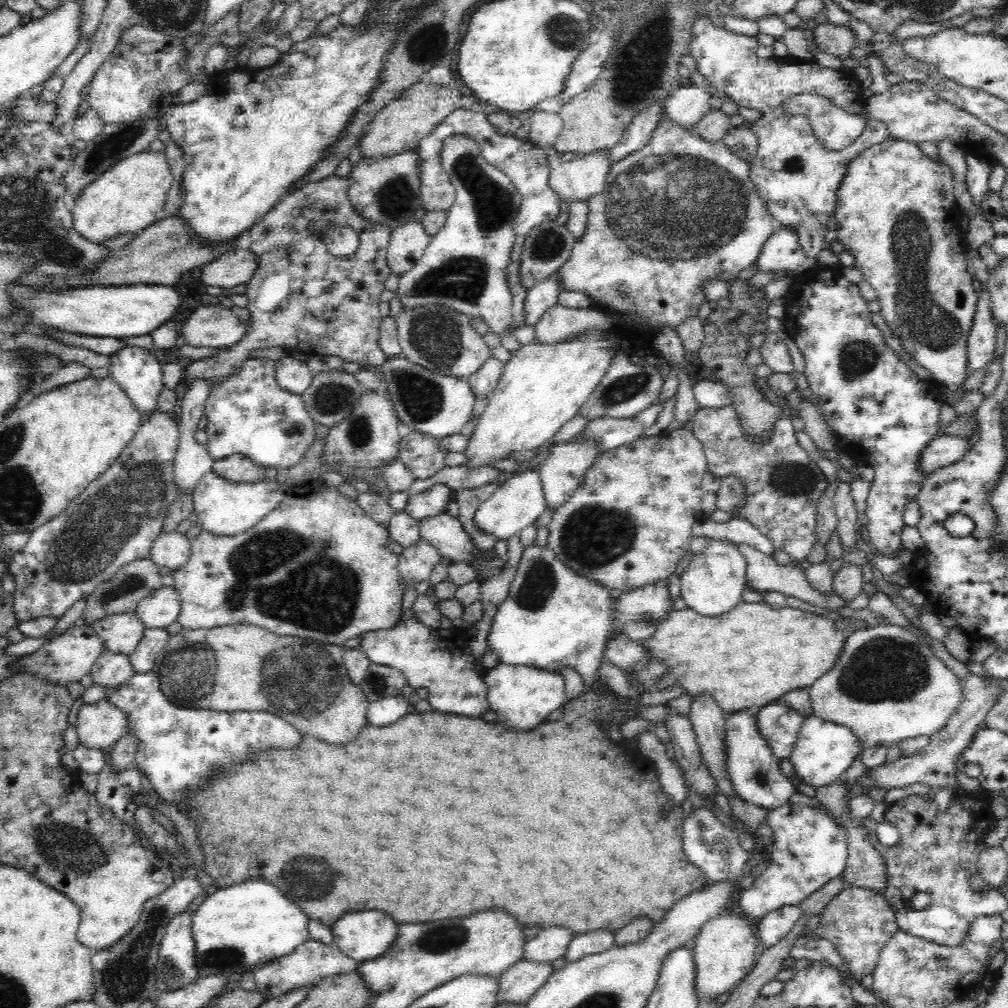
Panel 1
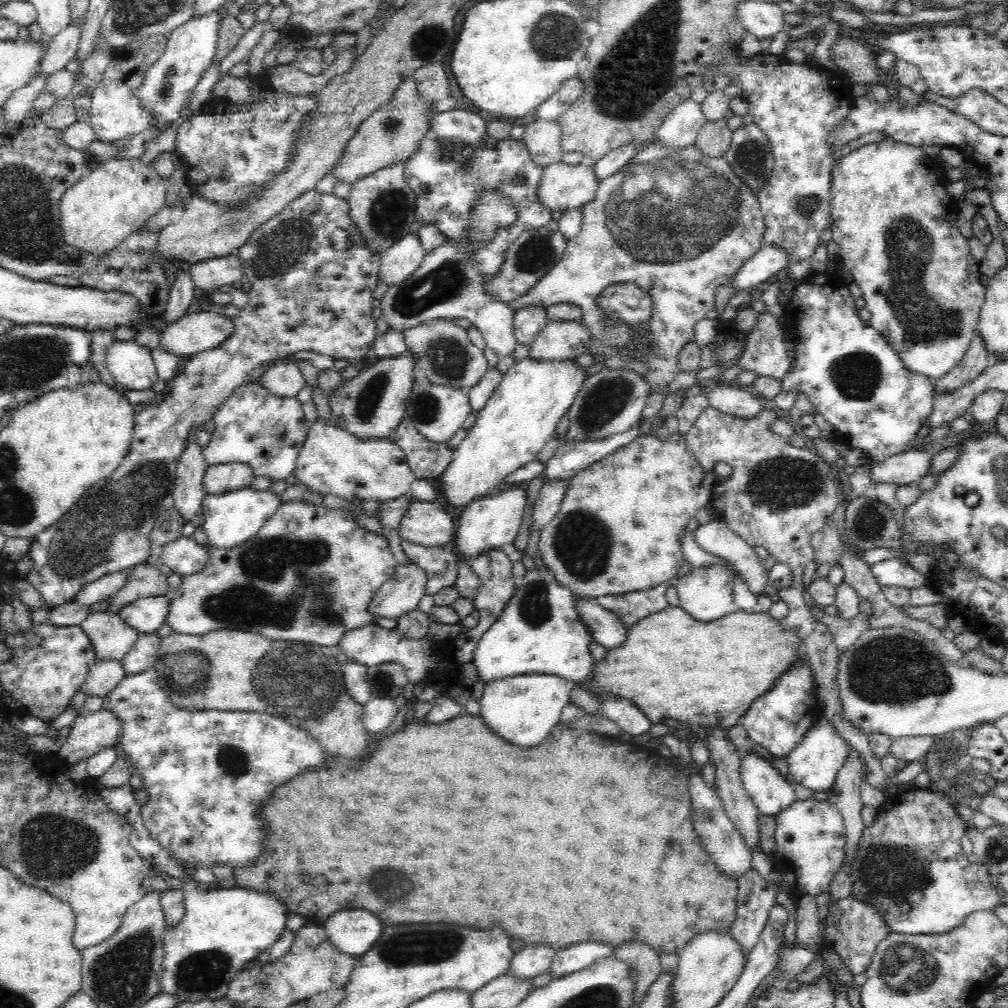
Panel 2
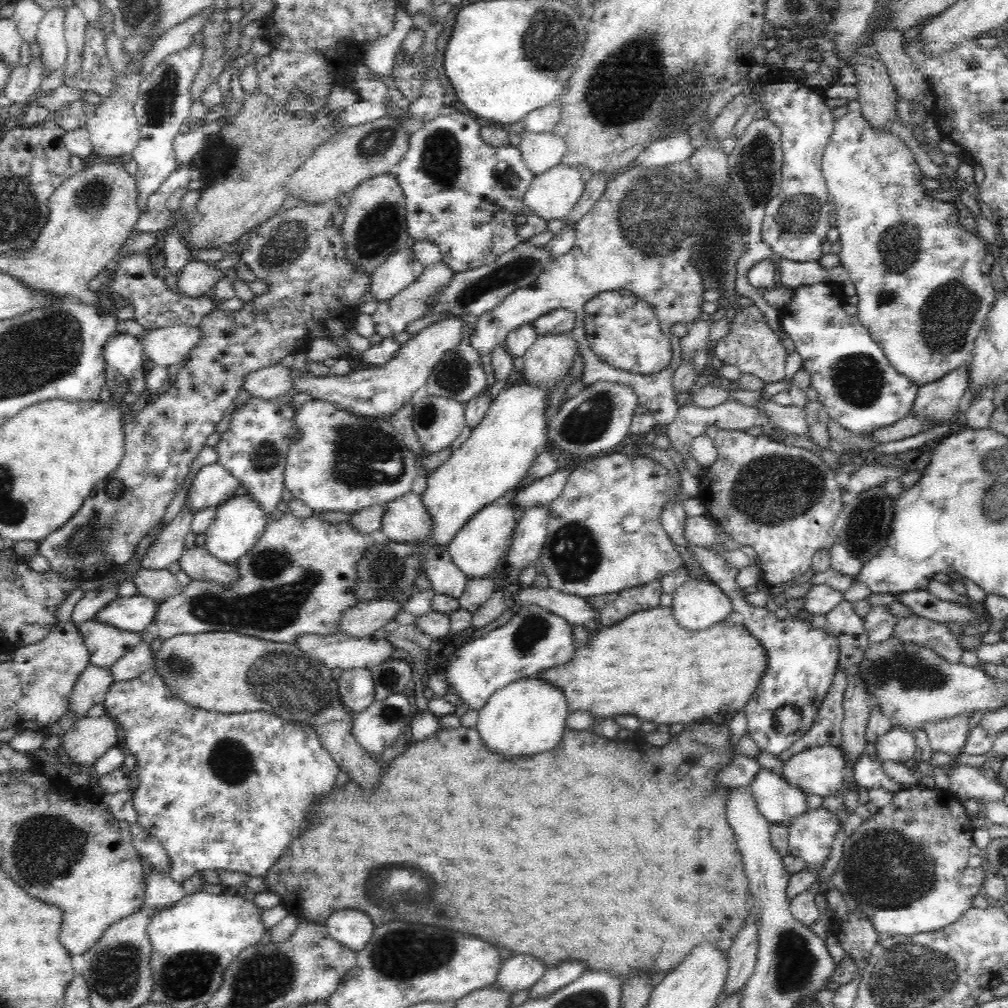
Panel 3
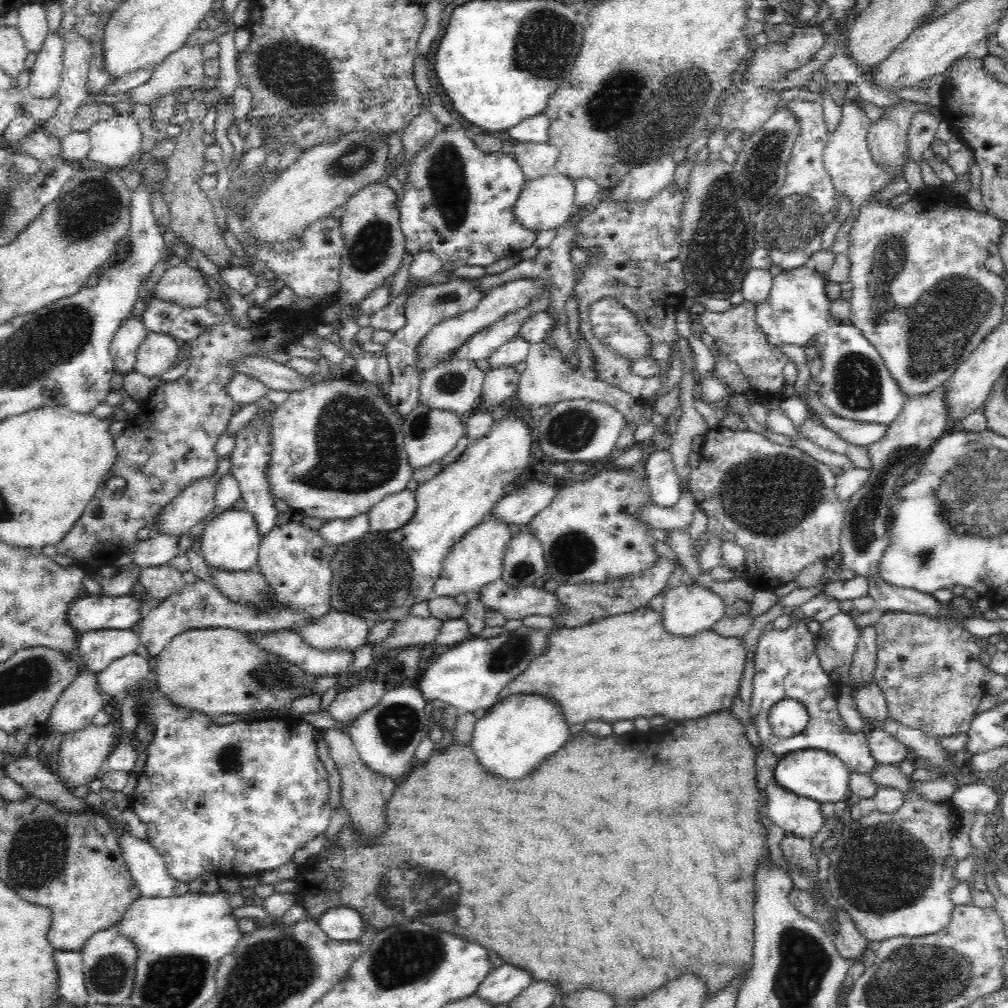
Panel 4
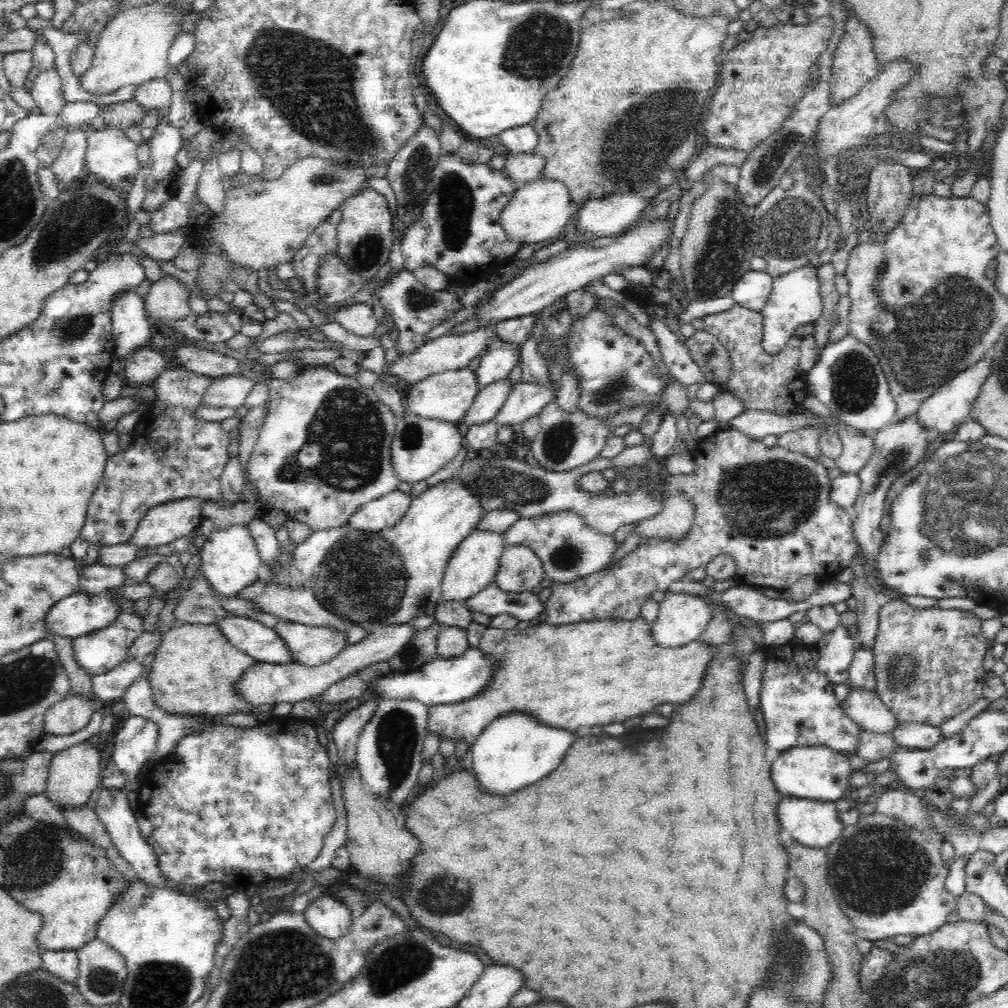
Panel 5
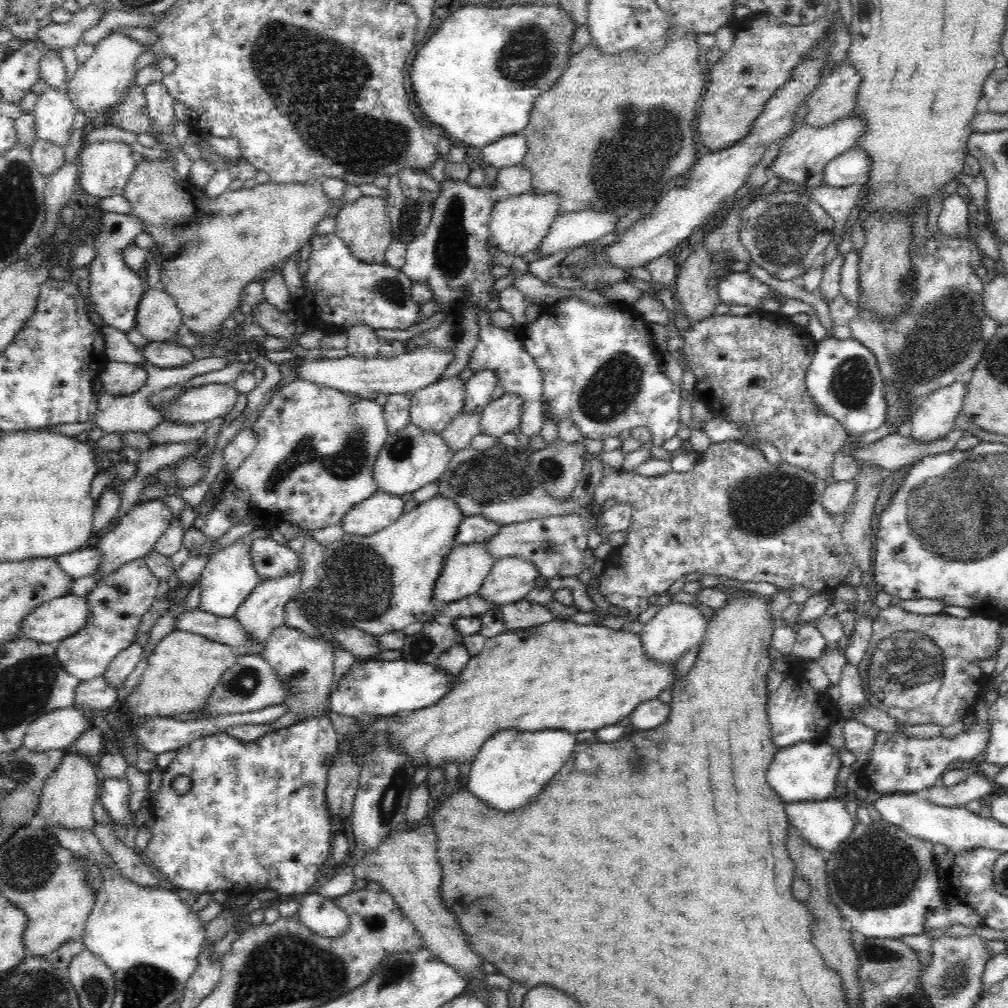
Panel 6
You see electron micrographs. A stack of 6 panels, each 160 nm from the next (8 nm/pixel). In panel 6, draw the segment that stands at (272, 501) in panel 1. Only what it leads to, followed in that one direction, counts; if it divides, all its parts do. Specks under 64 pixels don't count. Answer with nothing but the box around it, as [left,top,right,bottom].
[198,539,258,617]

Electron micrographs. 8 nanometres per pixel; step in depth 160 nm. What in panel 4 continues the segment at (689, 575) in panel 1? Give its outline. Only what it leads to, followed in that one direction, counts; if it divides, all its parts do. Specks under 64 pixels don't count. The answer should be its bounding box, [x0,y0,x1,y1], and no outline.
[663,585,724,637]

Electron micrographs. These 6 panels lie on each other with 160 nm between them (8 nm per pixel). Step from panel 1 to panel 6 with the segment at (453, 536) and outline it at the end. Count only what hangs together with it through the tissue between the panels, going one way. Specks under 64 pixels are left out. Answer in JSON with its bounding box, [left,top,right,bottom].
[340,491,404,536]

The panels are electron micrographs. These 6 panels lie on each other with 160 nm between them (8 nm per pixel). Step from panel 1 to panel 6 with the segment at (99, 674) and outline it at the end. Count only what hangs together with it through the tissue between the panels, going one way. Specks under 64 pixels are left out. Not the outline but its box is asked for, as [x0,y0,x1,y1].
[22,706,91,753]

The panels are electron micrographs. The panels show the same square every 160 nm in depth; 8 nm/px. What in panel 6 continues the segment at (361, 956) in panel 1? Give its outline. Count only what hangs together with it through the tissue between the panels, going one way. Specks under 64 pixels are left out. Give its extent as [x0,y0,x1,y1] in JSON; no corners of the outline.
[298,894,350,938]

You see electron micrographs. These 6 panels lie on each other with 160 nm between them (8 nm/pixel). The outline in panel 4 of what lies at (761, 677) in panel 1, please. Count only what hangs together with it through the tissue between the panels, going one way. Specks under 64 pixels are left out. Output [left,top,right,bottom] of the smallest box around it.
[472,608,746,727]

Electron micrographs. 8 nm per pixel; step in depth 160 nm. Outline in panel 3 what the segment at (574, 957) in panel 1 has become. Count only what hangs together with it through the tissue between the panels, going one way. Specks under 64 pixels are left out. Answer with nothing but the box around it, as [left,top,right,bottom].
[528,962,584,999]

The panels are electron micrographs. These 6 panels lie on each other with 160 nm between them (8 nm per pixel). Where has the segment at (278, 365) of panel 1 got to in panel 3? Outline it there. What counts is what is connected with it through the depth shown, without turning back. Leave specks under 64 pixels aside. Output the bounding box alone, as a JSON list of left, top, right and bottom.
[242,364,292,400]

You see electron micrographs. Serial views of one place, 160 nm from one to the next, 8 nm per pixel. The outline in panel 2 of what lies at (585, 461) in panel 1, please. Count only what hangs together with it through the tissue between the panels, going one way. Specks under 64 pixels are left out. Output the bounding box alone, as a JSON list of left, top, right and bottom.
[528,481,568,534]

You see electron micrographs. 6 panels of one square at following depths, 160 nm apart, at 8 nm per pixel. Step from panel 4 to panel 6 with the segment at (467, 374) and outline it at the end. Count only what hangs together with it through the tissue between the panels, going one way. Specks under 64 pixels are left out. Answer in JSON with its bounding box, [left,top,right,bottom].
[410,376,465,434]

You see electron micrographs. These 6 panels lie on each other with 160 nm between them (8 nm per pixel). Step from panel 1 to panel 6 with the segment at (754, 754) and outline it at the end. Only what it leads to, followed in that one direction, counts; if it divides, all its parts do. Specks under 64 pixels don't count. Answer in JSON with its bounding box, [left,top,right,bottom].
[785,801,857,853]

